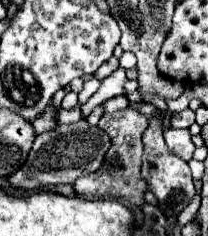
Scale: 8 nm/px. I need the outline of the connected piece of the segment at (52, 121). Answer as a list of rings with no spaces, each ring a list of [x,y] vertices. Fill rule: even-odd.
[[[50,102],[50,104],[46,106],[46,110],[32,122],[36,134],[44,134],[44,132],[48,132],[48,130],[54,130],[54,128],[58,126],[58,120],[56,120],[58,112],[60,112],[60,108]]]

